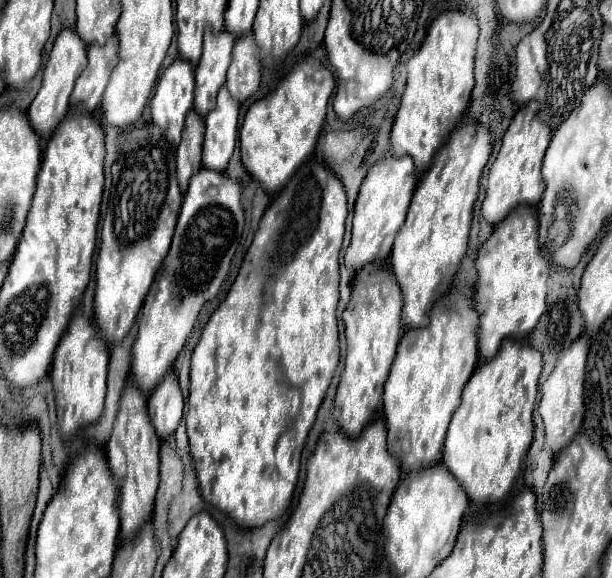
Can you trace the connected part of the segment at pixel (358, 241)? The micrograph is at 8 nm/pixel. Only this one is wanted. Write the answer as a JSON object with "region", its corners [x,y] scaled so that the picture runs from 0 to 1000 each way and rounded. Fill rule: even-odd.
{"region":[[[629,272],[603,292],[580,351],[574,424],[564,434],[564,458],[570,465],[590,469],[596,458],[629,448],[639,438],[645,407],[665,375],[665,362],[668,362],[678,320],[681,320],[678,289],[675,289],[675,275],[668,272],[655,272],[655,275]]]}

